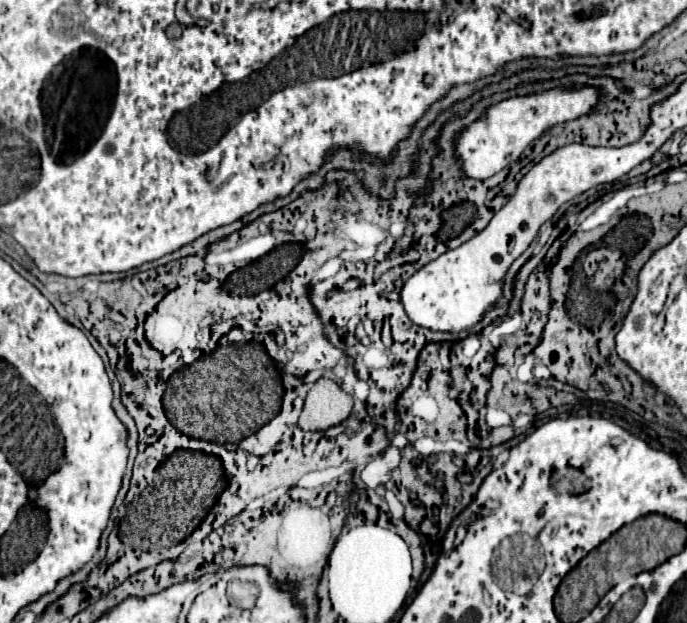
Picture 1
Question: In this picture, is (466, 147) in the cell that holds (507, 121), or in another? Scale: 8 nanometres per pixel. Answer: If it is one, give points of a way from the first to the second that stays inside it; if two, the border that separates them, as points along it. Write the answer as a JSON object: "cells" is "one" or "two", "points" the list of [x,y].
{"cells":"one","points":[[481,133]]}

